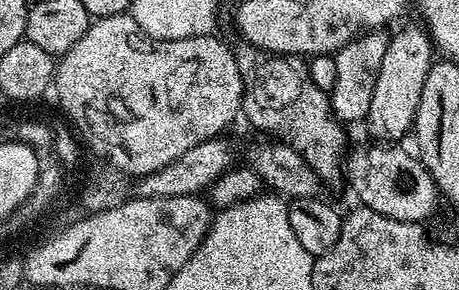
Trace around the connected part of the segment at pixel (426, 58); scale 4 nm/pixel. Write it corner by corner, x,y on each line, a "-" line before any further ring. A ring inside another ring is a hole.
422,26
407,27
392,34
387,41
385,57
381,61
381,74
377,76
377,86
373,89
373,101
369,103
369,113
365,126
371,130
372,140
399,141
408,138
415,125
417,105
421,105
421,89
425,89
425,77
433,62
431,36

